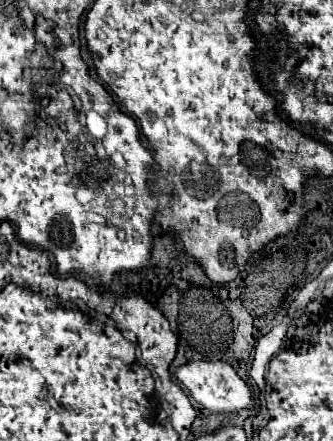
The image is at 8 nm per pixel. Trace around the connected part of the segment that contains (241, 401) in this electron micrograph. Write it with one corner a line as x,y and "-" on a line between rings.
191,361
177,367
173,375
191,393
191,397
211,413
237,413
251,403
249,387
225,361

